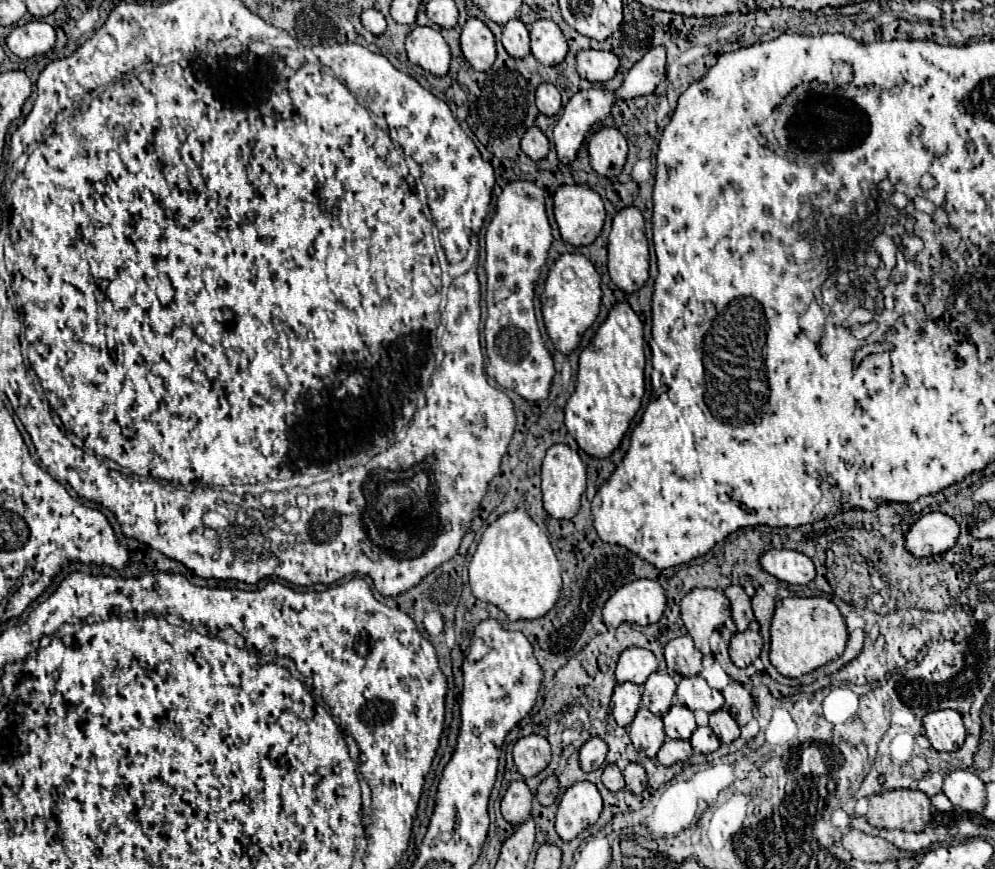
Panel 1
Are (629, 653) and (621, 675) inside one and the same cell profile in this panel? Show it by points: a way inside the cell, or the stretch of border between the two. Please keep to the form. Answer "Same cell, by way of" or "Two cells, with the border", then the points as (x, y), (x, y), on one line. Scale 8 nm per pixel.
Same cell, by way of (627, 664)

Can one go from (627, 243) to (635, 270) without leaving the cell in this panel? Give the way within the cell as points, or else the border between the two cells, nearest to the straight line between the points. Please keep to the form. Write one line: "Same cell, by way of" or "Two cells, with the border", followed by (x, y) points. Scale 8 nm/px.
Same cell, by way of (630, 258)

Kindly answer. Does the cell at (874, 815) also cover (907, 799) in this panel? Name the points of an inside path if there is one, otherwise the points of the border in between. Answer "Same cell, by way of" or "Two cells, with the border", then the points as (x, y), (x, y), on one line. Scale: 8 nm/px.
Same cell, by way of (890, 809)

